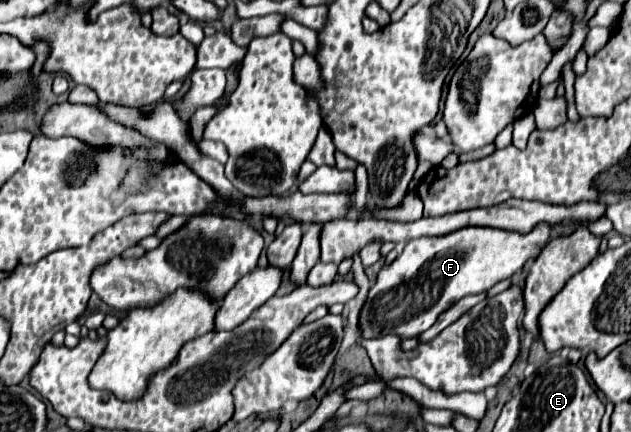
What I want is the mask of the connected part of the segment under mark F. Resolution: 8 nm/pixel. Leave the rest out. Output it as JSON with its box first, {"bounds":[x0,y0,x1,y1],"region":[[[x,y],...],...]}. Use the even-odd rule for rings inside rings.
{"bounds":[361,216,613,338],"region":[[[607,216],[601,220],[561,224],[561,228],[549,228],[541,224],[533,232],[509,232],[499,228],[459,228],[457,232],[445,236],[425,236],[421,240],[411,240],[399,258],[383,266],[377,282],[371,286],[365,306],[361,310],[361,328],[365,338],[375,338],[383,334],[397,334],[401,338],[415,338],[427,328],[431,328],[441,312],[453,306],[463,296],[481,294],[493,288],[497,282],[511,278],[529,260],[535,260],[551,236],[569,236],[579,226],[587,226],[595,236],[605,236],[613,230]],[[389,320],[389,332],[383,324]],[[369,324],[369,332],[367,326]],[[379,324],[383,324],[379,328]]]}

